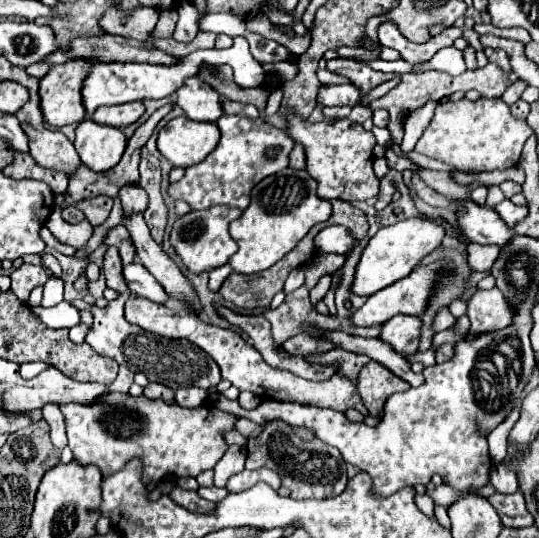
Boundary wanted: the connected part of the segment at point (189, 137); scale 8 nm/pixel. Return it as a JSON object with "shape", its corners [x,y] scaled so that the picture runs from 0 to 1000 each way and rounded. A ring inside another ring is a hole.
{"shape":[[[343,214],[317,221],[291,255],[291,273],[321,310],[354,310],[380,296],[406,266],[406,236],[395,225],[358,225]]]}

